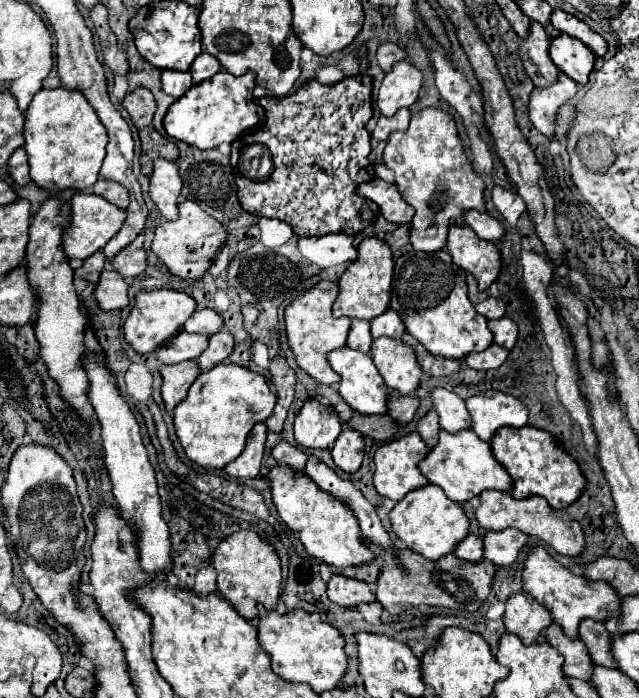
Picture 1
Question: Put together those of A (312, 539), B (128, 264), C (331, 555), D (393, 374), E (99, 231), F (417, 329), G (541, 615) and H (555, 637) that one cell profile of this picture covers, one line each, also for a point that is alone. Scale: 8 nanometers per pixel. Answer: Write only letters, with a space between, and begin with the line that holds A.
A C
B
D
E
F
G
H

